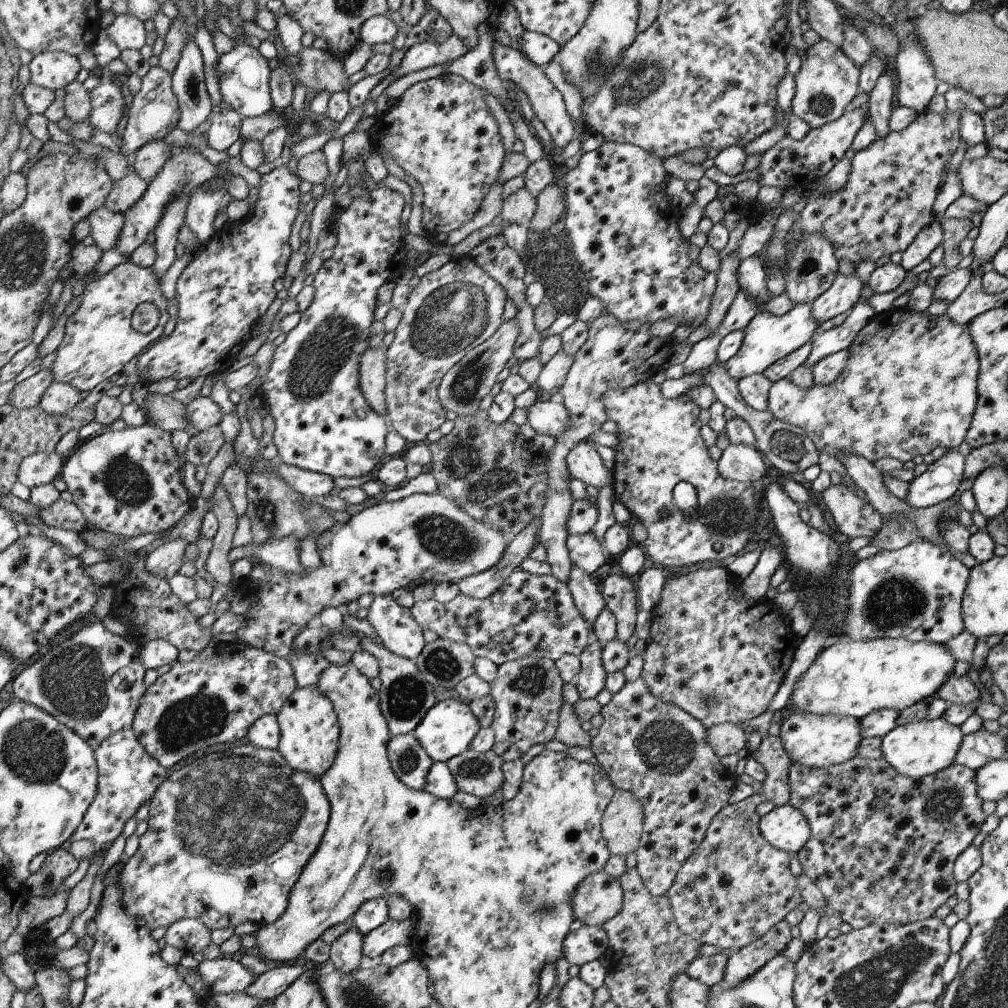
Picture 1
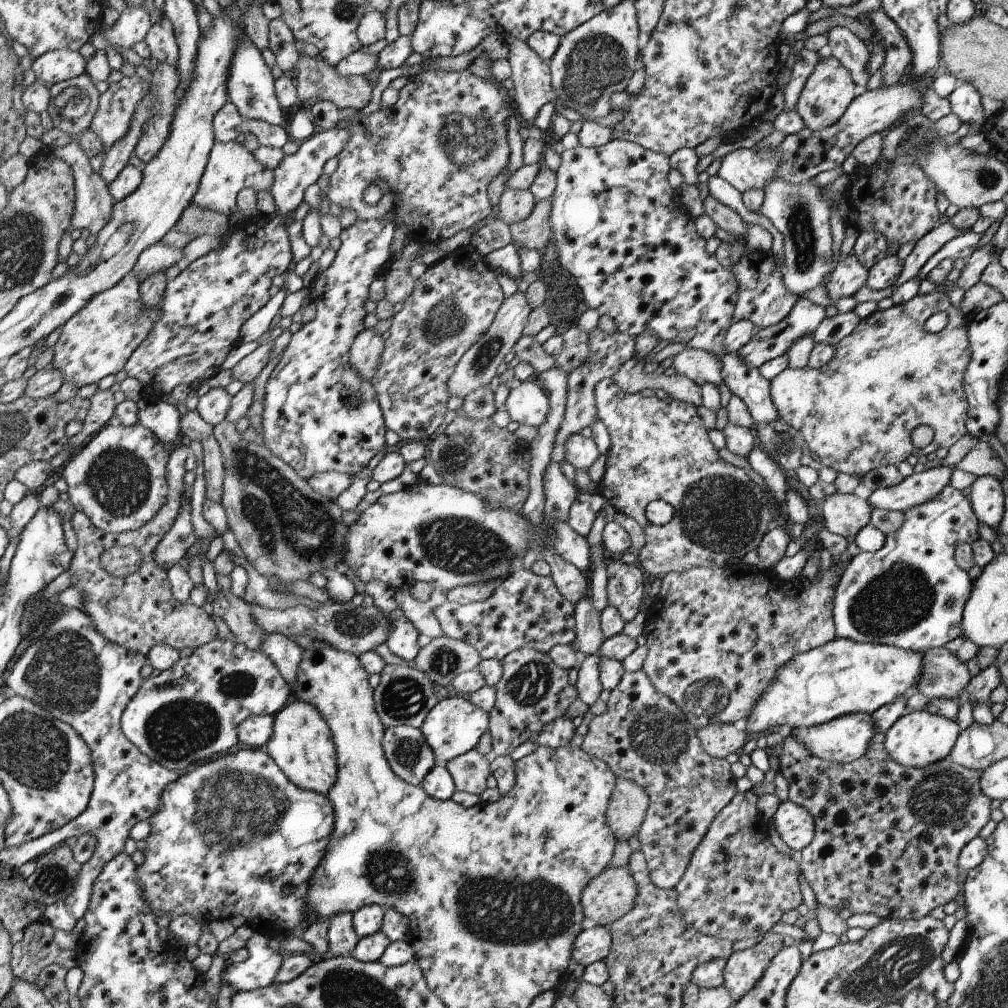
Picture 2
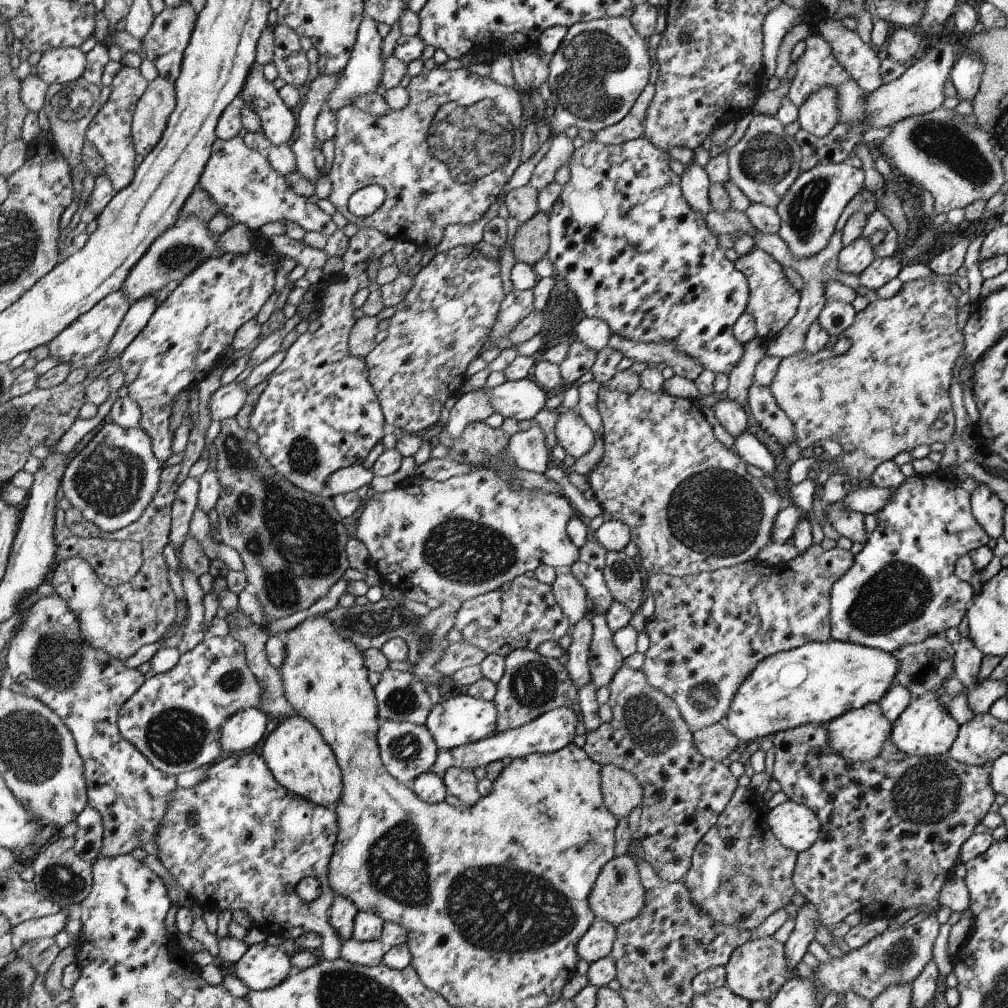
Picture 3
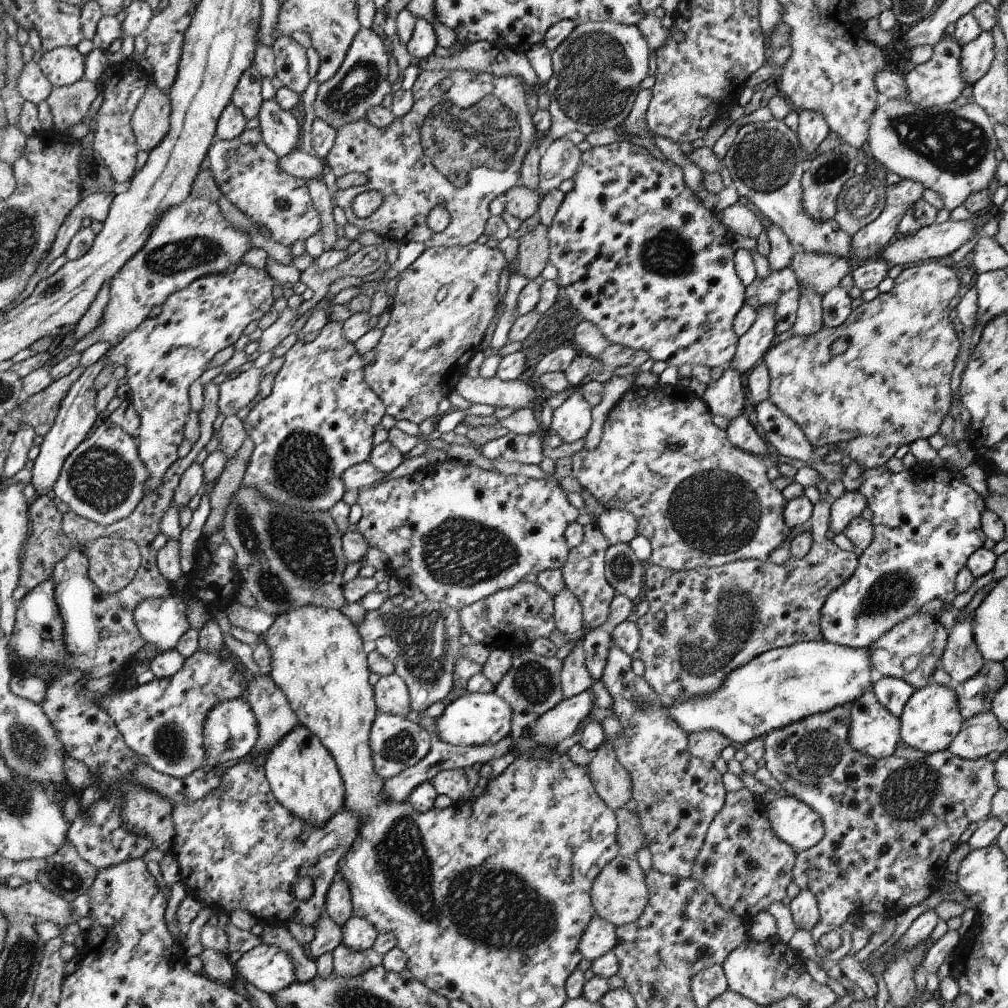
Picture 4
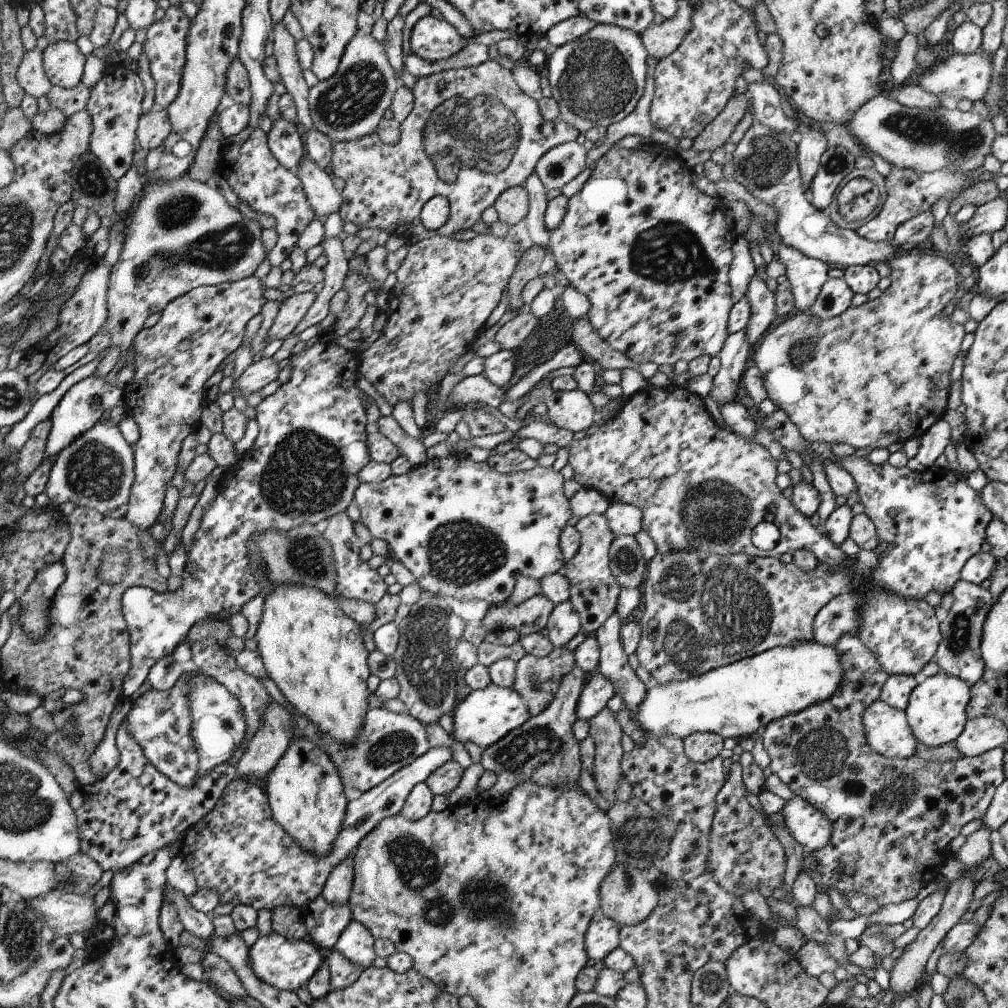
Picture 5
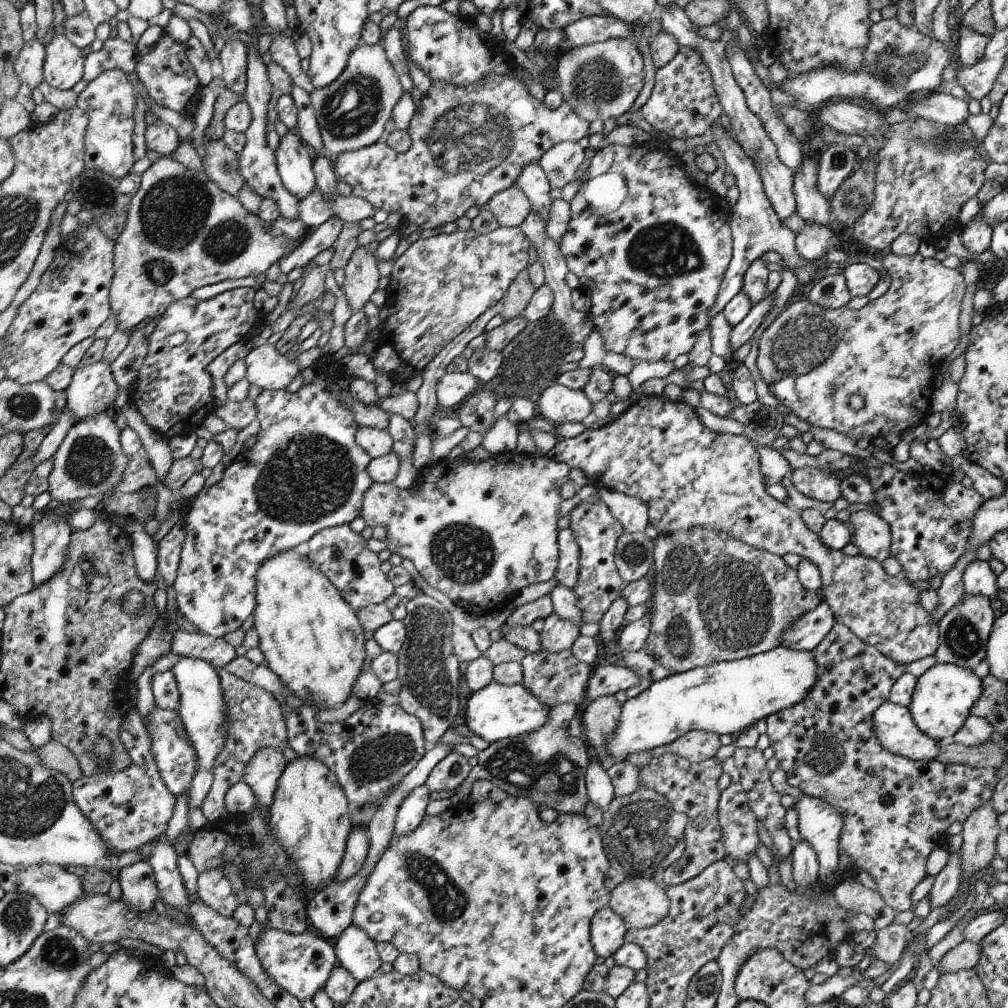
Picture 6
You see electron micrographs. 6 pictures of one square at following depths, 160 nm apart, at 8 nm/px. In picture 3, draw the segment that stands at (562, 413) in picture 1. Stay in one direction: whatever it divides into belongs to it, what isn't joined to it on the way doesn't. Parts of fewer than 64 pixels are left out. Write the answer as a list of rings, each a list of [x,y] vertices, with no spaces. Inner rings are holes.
[[[530,378],[507,381],[496,388],[484,385],[482,388],[473,389],[465,383],[461,387],[462,394],[476,392],[476,390],[488,392],[490,404],[496,413],[504,418],[514,418],[518,422],[533,421],[536,414],[543,410],[547,401],[546,391]]]

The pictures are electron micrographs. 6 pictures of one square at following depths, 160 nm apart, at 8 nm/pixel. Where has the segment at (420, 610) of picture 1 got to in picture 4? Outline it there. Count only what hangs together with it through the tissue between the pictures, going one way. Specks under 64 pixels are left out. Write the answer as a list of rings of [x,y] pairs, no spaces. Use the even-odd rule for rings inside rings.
[[[528,581],[500,590],[459,612],[463,632],[468,633],[474,643],[484,644],[491,650],[508,649],[513,653],[529,649],[536,638],[549,638],[557,628],[553,613],[554,597],[536,583]]]

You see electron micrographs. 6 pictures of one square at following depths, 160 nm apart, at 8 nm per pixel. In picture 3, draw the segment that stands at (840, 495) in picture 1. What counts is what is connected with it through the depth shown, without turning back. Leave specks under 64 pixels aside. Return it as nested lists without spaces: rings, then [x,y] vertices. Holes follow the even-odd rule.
[[[840,503],[824,505],[824,507],[827,521],[832,524],[840,536],[846,536],[853,543],[861,542],[864,544],[867,541],[868,535],[866,537],[866,530],[864,529],[865,514],[845,509]]]

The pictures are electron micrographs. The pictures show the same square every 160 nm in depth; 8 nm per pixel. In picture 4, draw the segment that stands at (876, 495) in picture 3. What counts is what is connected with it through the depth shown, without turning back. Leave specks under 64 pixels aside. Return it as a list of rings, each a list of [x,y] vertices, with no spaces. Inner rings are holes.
[[[858,490],[846,491],[842,498],[834,501],[829,521],[830,530],[834,534],[843,533],[854,518],[860,517],[867,507],[867,501]]]

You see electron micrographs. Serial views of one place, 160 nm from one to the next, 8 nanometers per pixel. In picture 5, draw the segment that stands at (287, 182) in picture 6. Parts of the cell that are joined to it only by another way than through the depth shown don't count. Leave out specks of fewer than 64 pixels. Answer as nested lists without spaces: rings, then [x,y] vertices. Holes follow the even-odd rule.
[[[280,116],[267,133],[268,144],[272,154],[282,166],[292,171],[298,169],[299,162],[304,160],[302,136],[298,133],[296,121],[289,121]]]

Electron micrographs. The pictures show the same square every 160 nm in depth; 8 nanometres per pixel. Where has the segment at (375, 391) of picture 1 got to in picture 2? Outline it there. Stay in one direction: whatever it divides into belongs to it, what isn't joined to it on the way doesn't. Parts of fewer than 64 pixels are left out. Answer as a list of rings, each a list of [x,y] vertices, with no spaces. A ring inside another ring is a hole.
[[[364,329],[351,346],[351,365],[369,381],[375,375],[385,349],[385,340],[371,329]]]

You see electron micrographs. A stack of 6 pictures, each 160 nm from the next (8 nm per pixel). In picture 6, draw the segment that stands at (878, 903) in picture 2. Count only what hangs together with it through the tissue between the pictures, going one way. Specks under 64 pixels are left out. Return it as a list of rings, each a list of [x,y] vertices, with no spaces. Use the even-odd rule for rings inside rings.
[[[837,620],[831,632],[827,634],[827,637],[811,653],[815,656],[815,660],[819,664],[819,680],[816,681],[814,688],[807,694],[807,697],[804,697],[802,702],[765,718],[770,742],[769,750],[778,759],[779,768],[782,768],[786,772],[787,783],[790,786],[802,790],[804,795],[822,799],[824,802],[832,804],[834,808],[838,808],[839,814],[844,819],[842,834],[839,838],[839,850],[850,856],[850,860],[856,865],[856,868],[868,872],[872,876],[876,883],[877,893],[884,899],[884,902],[898,913],[909,908],[915,908],[917,906],[916,890],[920,890],[920,882],[924,882],[924,878],[928,876],[926,865],[930,853],[936,848],[946,846],[949,837],[946,830],[948,830],[951,824],[954,824],[954,822],[963,823],[977,808],[990,802],[995,786],[999,781],[996,777],[996,769],[994,767],[976,768],[961,764],[946,764],[936,759],[930,762],[916,761],[895,755],[884,748],[876,736],[874,714],[880,705],[889,700],[890,692],[895,682],[906,672],[906,665],[894,662],[894,660],[888,658],[887,655],[884,655],[875,646],[865,643],[855,631],[851,631],[845,624]]]

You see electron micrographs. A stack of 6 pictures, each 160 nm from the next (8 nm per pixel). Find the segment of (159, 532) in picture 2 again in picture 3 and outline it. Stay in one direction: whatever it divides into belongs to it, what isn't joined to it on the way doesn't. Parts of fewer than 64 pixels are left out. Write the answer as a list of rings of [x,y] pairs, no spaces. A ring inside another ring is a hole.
[[[220,364],[199,382],[200,386],[200,420],[190,431],[189,439],[181,462],[174,465],[164,465],[162,484],[154,501],[148,505],[146,512],[126,528],[109,534],[100,530],[94,523],[84,518],[78,508],[71,507],[65,512],[65,525],[72,534],[90,539],[92,537],[112,538],[116,541],[138,541],[143,550],[143,563],[136,576],[126,584],[117,586],[113,591],[106,586],[95,573],[93,566],[80,558],[70,558],[59,561],[54,568],[50,583],[55,594],[60,595],[74,612],[74,624],[78,625],[82,637],[94,648],[105,650],[114,658],[126,661],[136,654],[145,644],[152,644],[161,640],[174,626],[177,617],[177,598],[169,583],[167,562],[163,550],[169,542],[171,529],[171,508],[178,487],[188,478],[190,467],[200,458],[205,446],[205,432],[212,421],[209,415],[209,400],[212,394],[221,387],[220,378],[226,368]]]

